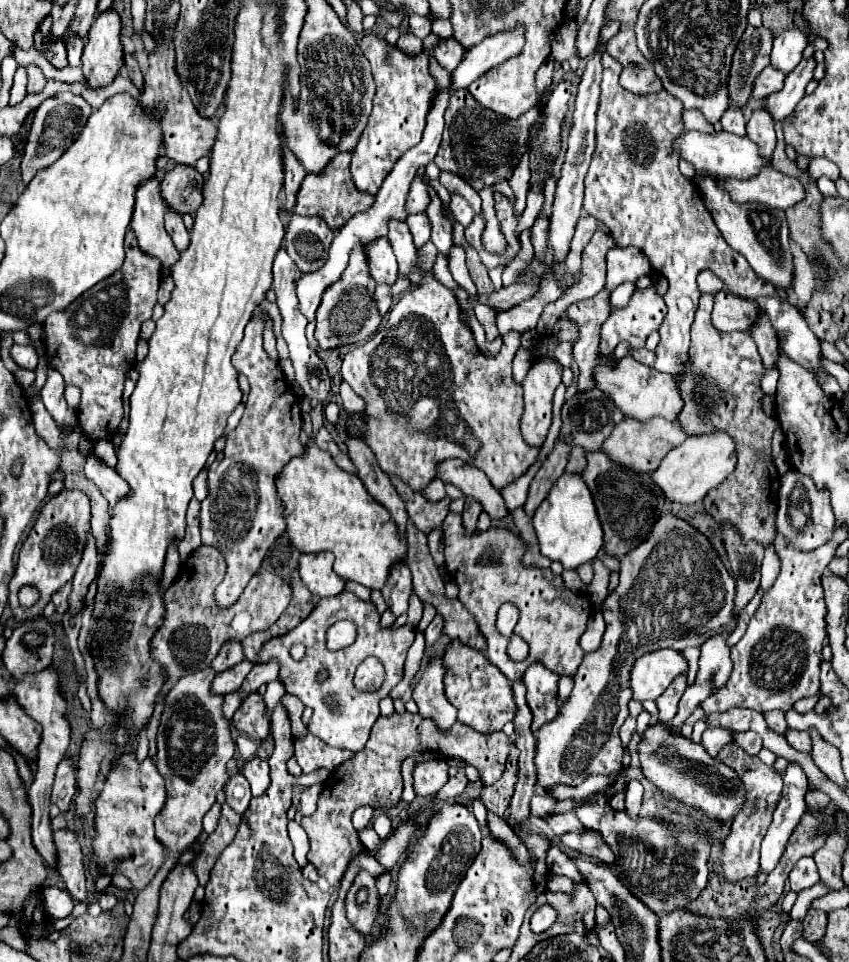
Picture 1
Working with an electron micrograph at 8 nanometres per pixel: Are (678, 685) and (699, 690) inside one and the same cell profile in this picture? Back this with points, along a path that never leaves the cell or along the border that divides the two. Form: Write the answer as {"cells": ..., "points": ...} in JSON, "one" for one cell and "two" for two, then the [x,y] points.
{"cells":"two","points":[[669,724],[677,715],[680,699],[687,687]]}

